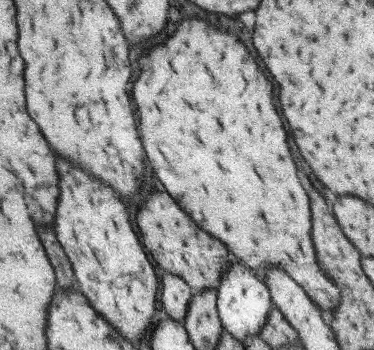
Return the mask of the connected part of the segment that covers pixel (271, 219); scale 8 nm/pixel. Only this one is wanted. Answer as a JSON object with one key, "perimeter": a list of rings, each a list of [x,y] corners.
{"perimeter":[[[187,19],[177,27],[177,31],[167,39],[167,43],[159,45],[159,47],[153,47],[149,53],[143,53],[139,57],[139,63],[141,63],[141,69],[143,69],[143,77],[139,77],[135,87],[133,87],[133,101],[137,103],[139,135],[141,135],[145,153],[147,153],[147,161],[149,161],[151,169],[155,171],[157,179],[165,185],[165,189],[171,193],[171,197],[179,201],[180,207],[190,215],[190,218],[203,231],[222,241],[229,249],[229,254],[251,269],[257,278],[265,281],[266,269],[276,265],[283,271],[287,271],[287,275],[290,275],[293,281],[297,281],[303,287],[303,291],[315,301],[315,305],[323,313],[331,313],[339,305],[341,295],[339,295],[335,283],[317,265],[317,257],[315,257],[315,249],[313,249],[313,241],[311,241],[309,197],[307,197],[307,193],[305,193],[305,189],[303,189],[303,185],[297,177],[297,167],[293,163],[293,157],[291,157],[291,151],[289,151],[289,145],[287,145],[287,133],[285,133],[283,121],[277,113],[277,107],[273,105],[273,85],[261,73],[259,65],[255,63],[255,57],[247,51],[247,47],[235,35],[221,33],[221,31],[209,27],[205,21],[199,21],[199,19],[189,21]]]}

